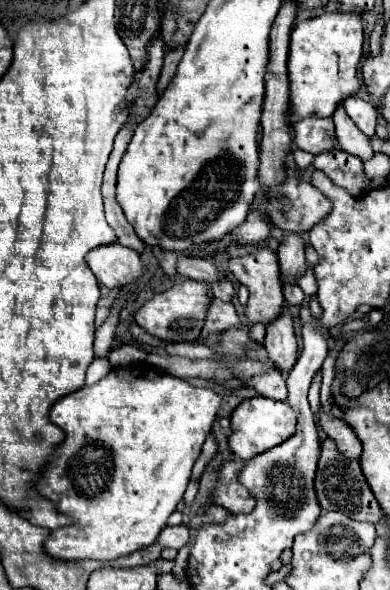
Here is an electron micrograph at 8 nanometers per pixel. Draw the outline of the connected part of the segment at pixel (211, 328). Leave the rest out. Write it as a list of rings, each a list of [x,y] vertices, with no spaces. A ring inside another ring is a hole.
[[[210,298],[208,306],[208,316],[202,328],[202,336],[206,338],[208,334],[218,334],[222,328],[230,328],[232,324],[242,324],[242,320],[236,314],[236,308],[232,302],[224,302],[220,298]]]

